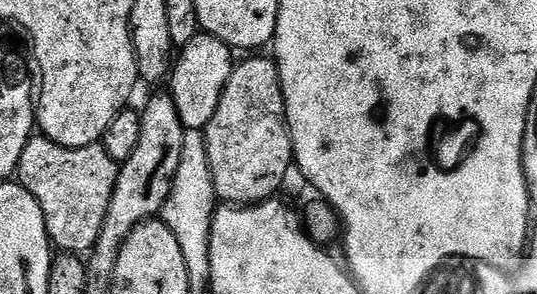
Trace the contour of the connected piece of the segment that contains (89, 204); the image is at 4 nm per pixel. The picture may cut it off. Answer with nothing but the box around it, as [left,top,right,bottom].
[17,137,120,253]

